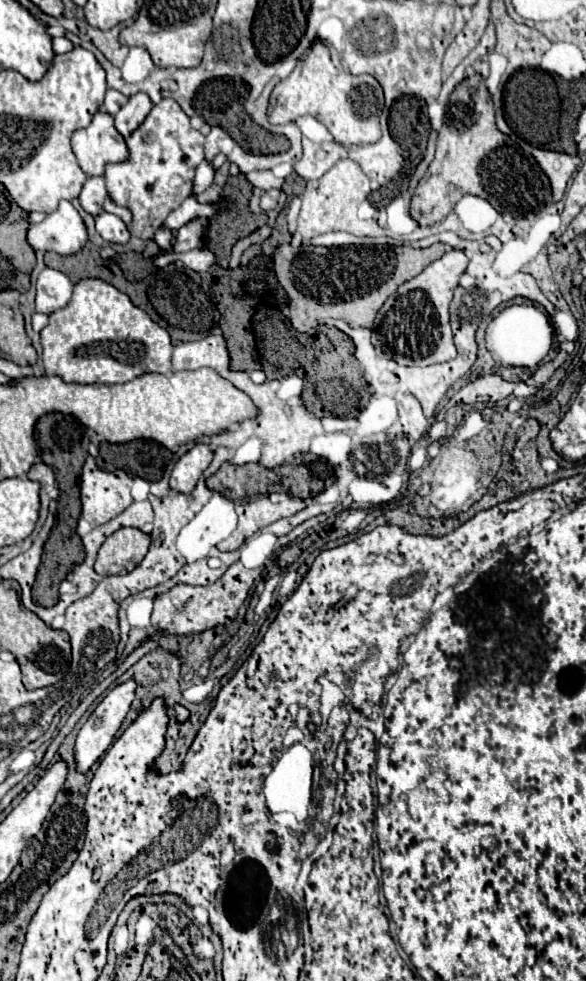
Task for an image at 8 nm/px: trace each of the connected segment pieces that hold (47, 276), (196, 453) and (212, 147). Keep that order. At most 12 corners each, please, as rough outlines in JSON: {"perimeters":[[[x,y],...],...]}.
{"perimeters":[[[42,270],[36,312],[66,308],[74,284],[64,272]],[[208,444],[186,452],[170,488],[190,494],[212,462]],[[214,126],[206,136],[204,152],[212,160],[218,150],[218,138],[224,134],[220,126]]]}

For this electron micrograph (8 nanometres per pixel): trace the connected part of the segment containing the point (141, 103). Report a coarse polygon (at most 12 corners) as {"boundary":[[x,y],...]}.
{"boundary":[[144,92],[130,96],[114,116],[128,138],[146,120],[152,100]]}

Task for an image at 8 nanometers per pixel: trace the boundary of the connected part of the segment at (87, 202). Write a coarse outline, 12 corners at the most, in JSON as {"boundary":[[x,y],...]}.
{"boundary":[[88,178],[78,200],[98,216],[108,198],[104,178]]}

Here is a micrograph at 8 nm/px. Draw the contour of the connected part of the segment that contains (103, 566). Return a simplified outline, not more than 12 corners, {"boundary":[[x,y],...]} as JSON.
{"boundary":[[120,528],[100,548],[96,572],[112,564],[132,572],[150,548],[150,534]]}

